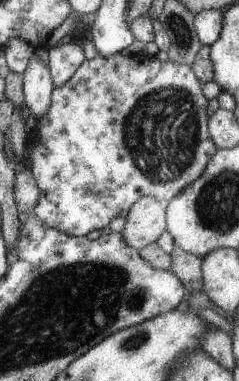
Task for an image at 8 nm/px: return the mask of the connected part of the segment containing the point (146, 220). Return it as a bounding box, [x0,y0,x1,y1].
[122,196,169,250]

